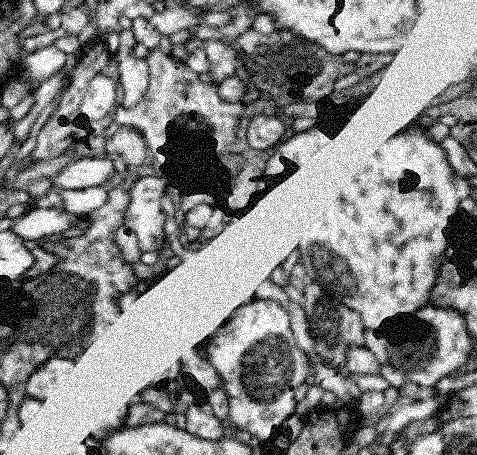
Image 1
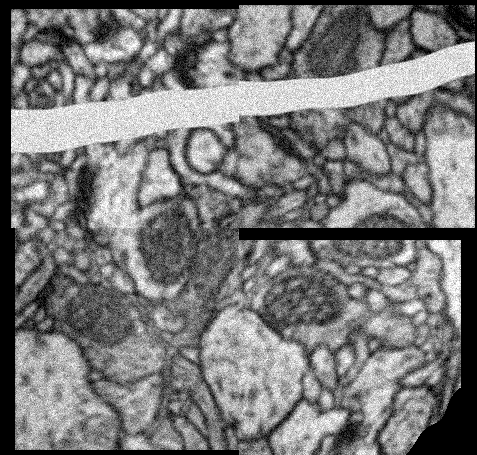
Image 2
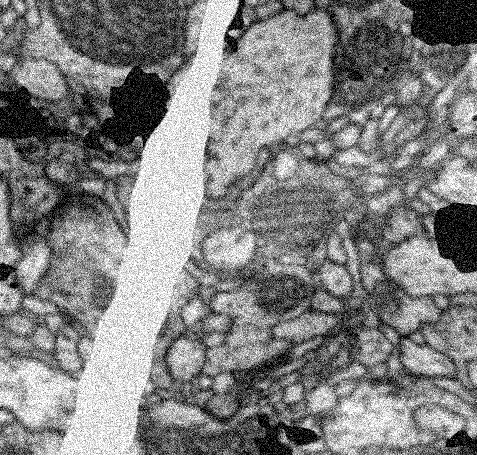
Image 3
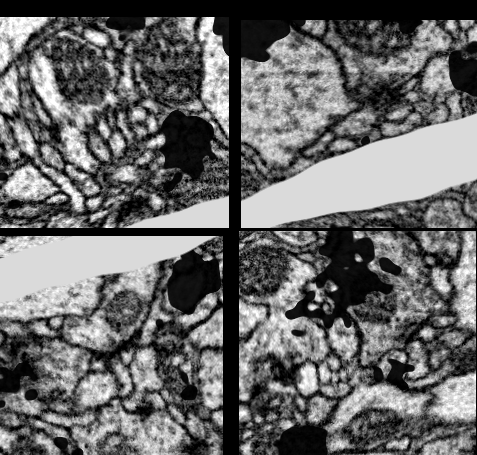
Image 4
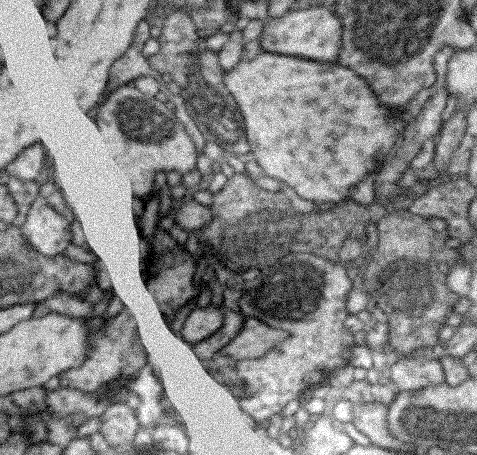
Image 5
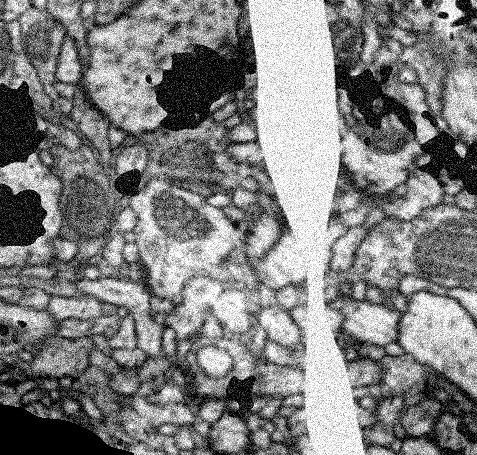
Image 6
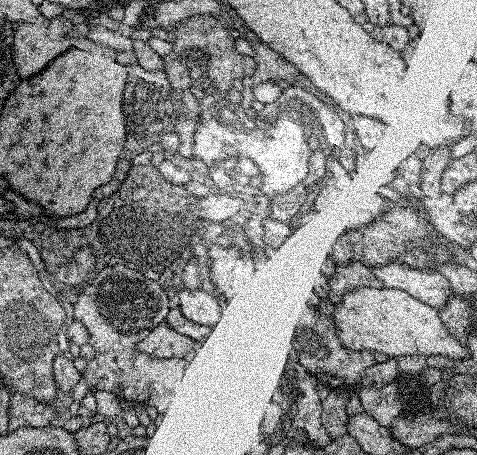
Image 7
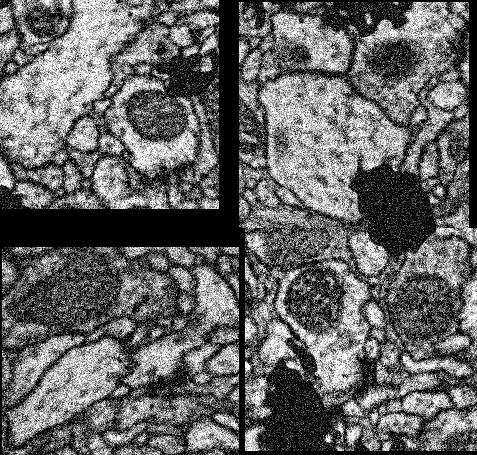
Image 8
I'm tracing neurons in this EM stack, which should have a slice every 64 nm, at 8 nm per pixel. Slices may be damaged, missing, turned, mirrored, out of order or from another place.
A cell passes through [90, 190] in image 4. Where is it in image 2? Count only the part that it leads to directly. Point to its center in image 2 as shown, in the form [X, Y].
[351, 171]

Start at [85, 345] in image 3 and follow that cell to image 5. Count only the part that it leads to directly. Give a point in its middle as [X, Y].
[414, 374]

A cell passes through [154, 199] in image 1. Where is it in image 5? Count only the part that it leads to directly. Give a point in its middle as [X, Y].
[118, 346]

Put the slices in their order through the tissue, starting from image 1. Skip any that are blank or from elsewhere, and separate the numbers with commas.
1, 6, 8, 2, 5, 7, 4, 3

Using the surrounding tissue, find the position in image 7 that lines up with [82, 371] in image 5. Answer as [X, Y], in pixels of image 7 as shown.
[355, 354]

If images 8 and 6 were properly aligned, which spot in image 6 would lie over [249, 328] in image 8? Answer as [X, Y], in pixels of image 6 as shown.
[259, 308]

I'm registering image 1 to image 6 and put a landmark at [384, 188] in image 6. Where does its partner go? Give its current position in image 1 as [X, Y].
[213, 340]

